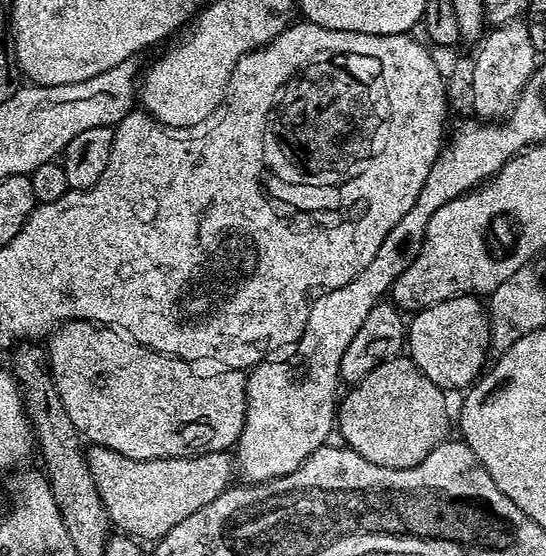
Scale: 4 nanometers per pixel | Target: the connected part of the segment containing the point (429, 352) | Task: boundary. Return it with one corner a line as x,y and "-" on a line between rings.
454,295
448,301
425,307
411,319
414,320
408,323
408,358
436,386
466,389
483,374
490,351
490,316
481,298

